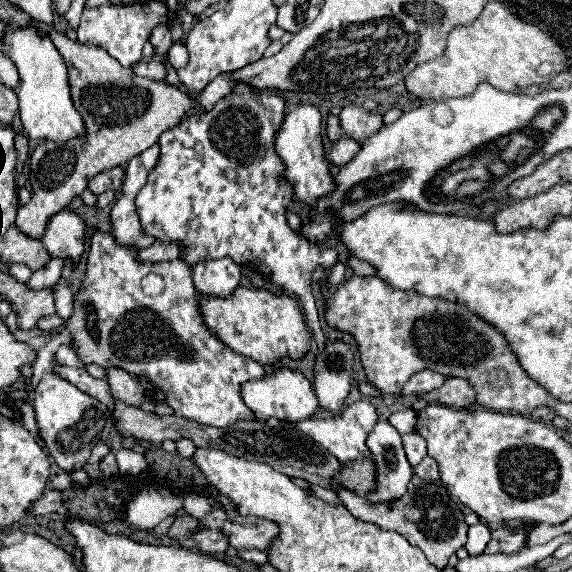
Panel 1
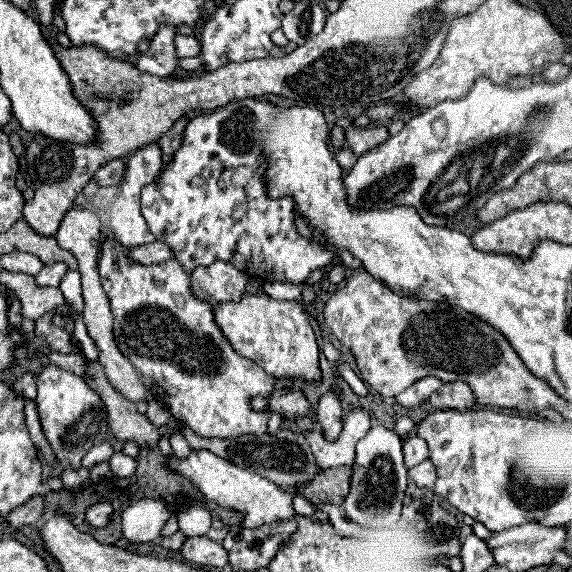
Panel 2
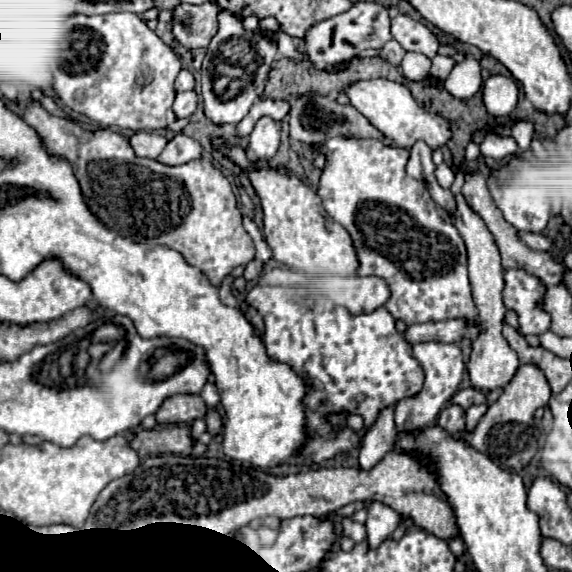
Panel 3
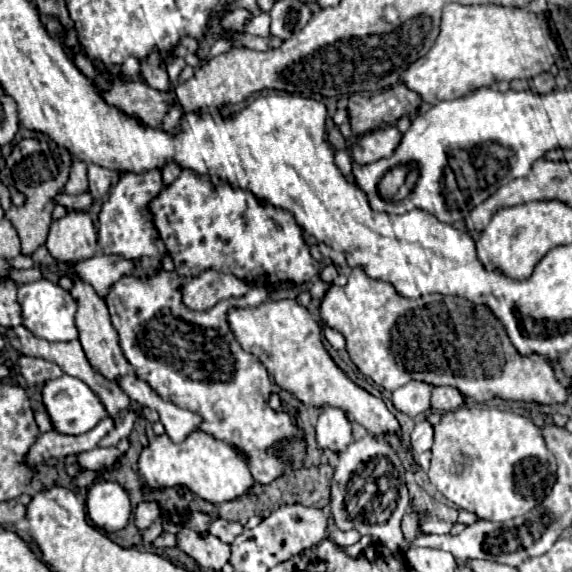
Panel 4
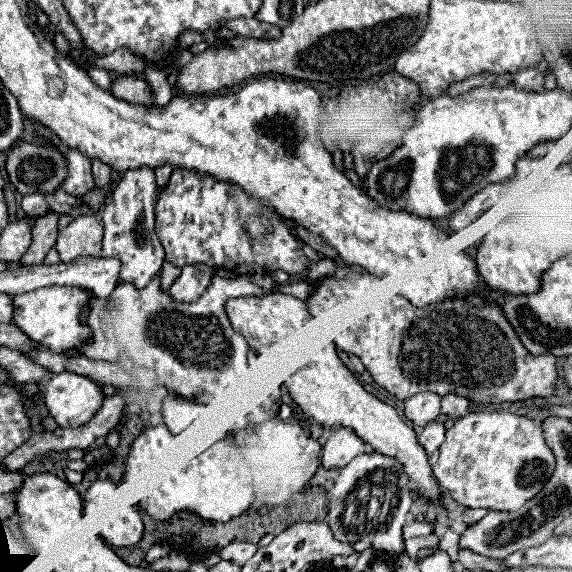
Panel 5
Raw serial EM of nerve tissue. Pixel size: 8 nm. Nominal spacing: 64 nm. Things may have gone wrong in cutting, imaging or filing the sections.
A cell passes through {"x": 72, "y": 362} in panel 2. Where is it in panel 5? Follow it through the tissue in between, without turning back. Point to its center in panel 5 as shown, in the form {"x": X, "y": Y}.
{"x": 19, "y": 366}

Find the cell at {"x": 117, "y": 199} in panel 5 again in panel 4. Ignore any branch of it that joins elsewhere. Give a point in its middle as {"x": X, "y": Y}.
{"x": 125, "y": 228}

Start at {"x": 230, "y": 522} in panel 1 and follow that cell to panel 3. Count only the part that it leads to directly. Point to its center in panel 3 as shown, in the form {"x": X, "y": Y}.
{"x": 365, "y": 25}

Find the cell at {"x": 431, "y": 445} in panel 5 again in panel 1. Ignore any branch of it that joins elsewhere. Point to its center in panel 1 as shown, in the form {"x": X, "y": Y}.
{"x": 414, "y": 445}

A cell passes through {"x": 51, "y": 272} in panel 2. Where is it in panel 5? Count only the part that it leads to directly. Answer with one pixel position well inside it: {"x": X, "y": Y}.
{"x": 50, "y": 315}

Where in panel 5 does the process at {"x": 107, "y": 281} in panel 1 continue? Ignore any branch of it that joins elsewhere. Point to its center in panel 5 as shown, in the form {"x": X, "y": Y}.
{"x": 192, "y": 345}

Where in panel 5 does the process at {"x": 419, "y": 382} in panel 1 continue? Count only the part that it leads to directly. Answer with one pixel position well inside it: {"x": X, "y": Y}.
{"x": 423, "y": 409}

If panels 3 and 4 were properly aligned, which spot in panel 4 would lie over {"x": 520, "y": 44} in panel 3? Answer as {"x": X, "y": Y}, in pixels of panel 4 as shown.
{"x": 97, "y": 557}

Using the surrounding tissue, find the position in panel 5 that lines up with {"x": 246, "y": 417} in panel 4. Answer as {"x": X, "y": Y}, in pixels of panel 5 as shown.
{"x": 260, "y": 431}

